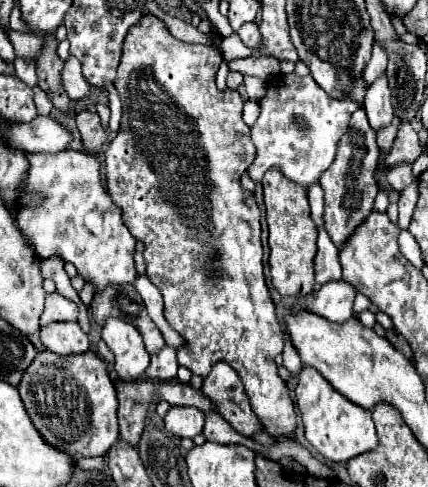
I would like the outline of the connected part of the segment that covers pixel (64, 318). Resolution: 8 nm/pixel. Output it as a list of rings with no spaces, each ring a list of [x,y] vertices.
[[[46,294],[46,308],[40,316],[40,324],[50,322],[76,322],[78,320],[78,304],[64,298],[62,294]]]

